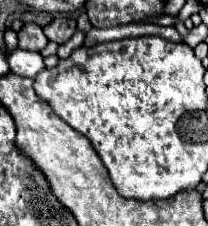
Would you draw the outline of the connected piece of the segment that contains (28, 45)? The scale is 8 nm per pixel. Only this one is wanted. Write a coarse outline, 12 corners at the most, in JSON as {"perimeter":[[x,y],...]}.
{"perimeter":[[24,23],[18,47],[42,51],[48,39],[40,25]]}

